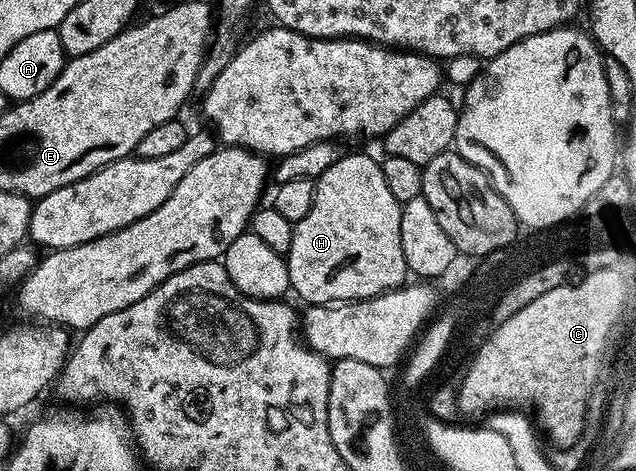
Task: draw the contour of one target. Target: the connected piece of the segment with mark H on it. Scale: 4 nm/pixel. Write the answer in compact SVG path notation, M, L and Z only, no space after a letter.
M342 154L341 159L335 161L331 169L327 169L327 173L315 180L311 210L293 228L291 249L287 256L292 294L306 299L304 302L309 305L329 305L334 301L370 299L402 286L409 271L399 233L402 206L387 190L383 169L376 158L373 160L369 155Z

